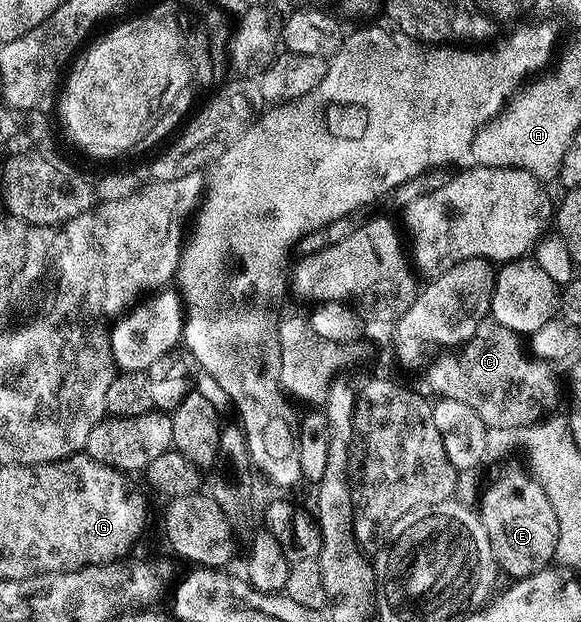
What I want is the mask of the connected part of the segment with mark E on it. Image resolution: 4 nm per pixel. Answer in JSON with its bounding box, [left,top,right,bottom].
[476,471,558,579]

